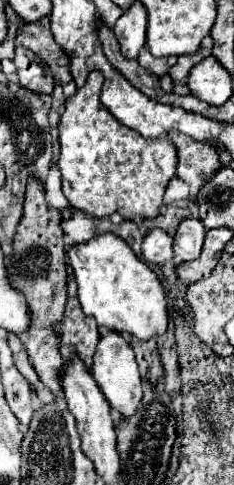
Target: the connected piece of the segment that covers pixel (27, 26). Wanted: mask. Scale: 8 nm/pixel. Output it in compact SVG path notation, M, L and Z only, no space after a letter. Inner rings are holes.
M38 19L38 23L22 21L16 33L16 47L26 47L34 51L40 61L52 71L54 81L58 85L66 85L68 81L72 81L70 57L54 41L48 19Z

